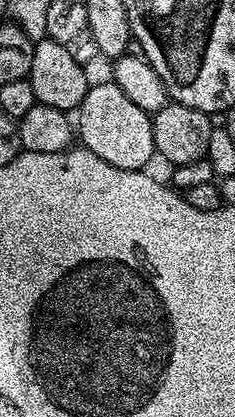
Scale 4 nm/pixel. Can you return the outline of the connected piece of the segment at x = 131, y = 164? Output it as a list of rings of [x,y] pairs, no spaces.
[[[114,81],[88,86],[83,103],[77,108],[77,139],[88,151],[97,153],[101,161],[117,165],[117,169],[144,170],[147,162],[156,158],[157,152],[151,128],[152,116],[137,109]]]

